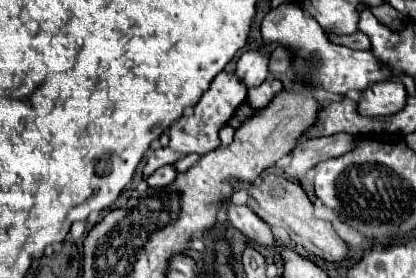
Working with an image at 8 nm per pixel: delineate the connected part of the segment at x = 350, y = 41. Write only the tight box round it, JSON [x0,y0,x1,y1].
[329,31,371,51]

